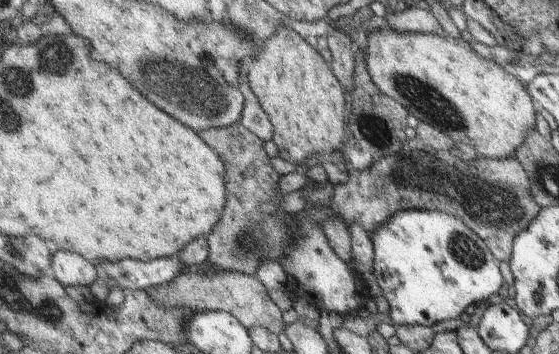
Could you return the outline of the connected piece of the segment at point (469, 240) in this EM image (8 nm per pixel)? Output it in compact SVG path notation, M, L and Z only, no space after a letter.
M402 209L402 212L397 212L392 218L386 222L378 225L369 234L373 246L373 274L376 278L376 282L383 292L384 298L388 302L388 314L392 319L394 326L396 325L415 325L422 327L430 327L436 322L442 322L442 320L454 320L458 318L464 308L468 304L474 304L474 302L480 302L480 300L486 300L488 296L496 294L498 288L502 286L502 276L498 272L498 264L496 264L496 258L493 253L489 251L488 245L477 235L476 232L470 226L466 225L464 221L454 214L446 213L444 210L437 209Z

